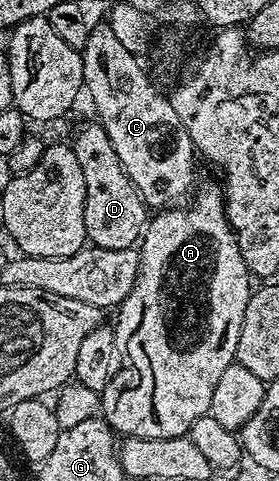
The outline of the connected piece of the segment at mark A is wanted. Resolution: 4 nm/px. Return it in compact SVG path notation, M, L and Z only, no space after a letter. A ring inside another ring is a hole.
M217 182L210 183L207 187L199 186L196 194L185 205L179 205L173 209L162 209L158 215L149 220L145 231L142 232L140 240L141 265L135 287L128 297L116 308L118 323L114 327L116 333L116 349L118 350L118 368L108 381L108 385L100 392L100 415L105 419L119 436L125 437L180 437L189 432L190 427L200 417L209 415L212 405L212 392L220 381L220 376L224 374L224 369L228 365L236 362L234 354L236 345L240 341L240 325L244 325L244 309L248 309L248 301L252 294L252 276L244 265L244 257L240 257L240 245L234 231L230 228L230 223L226 220L226 200L224 191Z

